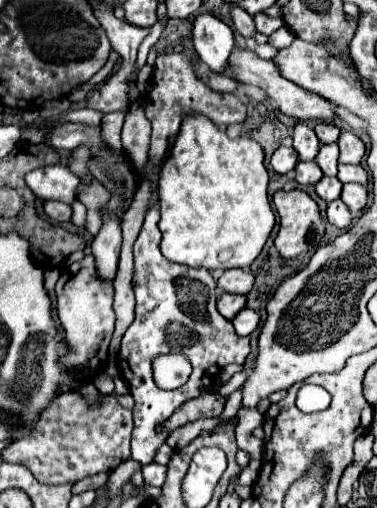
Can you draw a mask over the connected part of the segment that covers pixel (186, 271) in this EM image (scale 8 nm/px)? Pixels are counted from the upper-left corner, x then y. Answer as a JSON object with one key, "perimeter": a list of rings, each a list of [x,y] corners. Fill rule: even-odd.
{"perimeter":[[[149,207],[143,229],[133,247],[133,291],[137,297],[135,305],[135,321],[127,327],[125,337],[121,341],[119,353],[129,367],[121,367],[121,377],[127,381],[129,391],[135,399],[133,417],[135,429],[131,439],[131,457],[139,463],[147,465],[153,463],[155,453],[169,437],[169,431],[155,431],[157,425],[163,425],[173,411],[189,399],[201,397],[209,387],[215,385],[219,371],[229,363],[245,363],[247,355],[251,353],[249,337],[239,337],[229,319],[225,319],[217,311],[217,295],[215,295],[215,281],[209,271],[205,269],[191,269],[173,261],[167,261],[159,251],[161,231],[157,227],[159,221],[159,207]],[[165,353],[181,353],[189,359],[193,371],[189,381],[173,391],[165,391],[155,387],[151,363],[155,357]]]}

